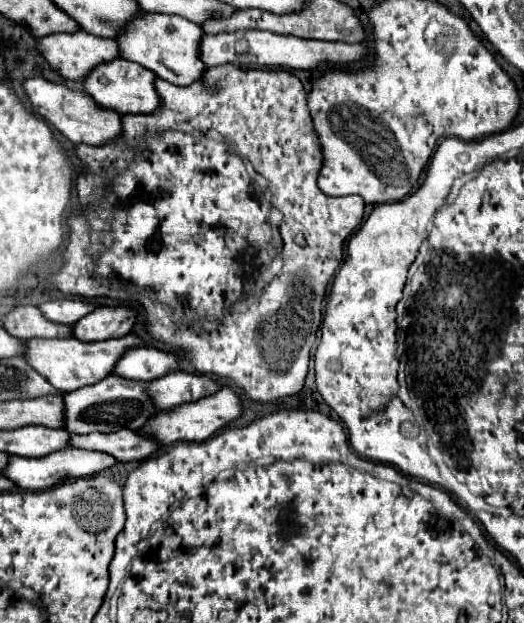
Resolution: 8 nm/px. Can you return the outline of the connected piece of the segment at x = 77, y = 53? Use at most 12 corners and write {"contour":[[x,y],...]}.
{"contour":[[85,30],[39,38],[65,80],[83,82],[121,58],[117,42]]}

